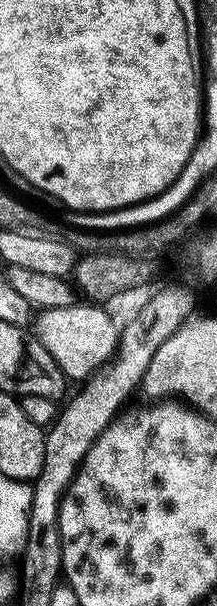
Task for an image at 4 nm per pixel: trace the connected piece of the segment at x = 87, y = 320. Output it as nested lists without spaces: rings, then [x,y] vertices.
[[[74,304],[63,310],[43,310],[35,318],[35,326],[37,322],[35,336],[43,344],[43,348],[47,348],[47,352],[51,352],[55,364],[59,364],[59,368],[64,372],[66,379],[69,380],[73,380],[73,378],[81,378],[80,380],[92,378],[117,353],[117,340],[119,337],[118,323],[113,323],[112,316],[100,305],[84,305]]]

